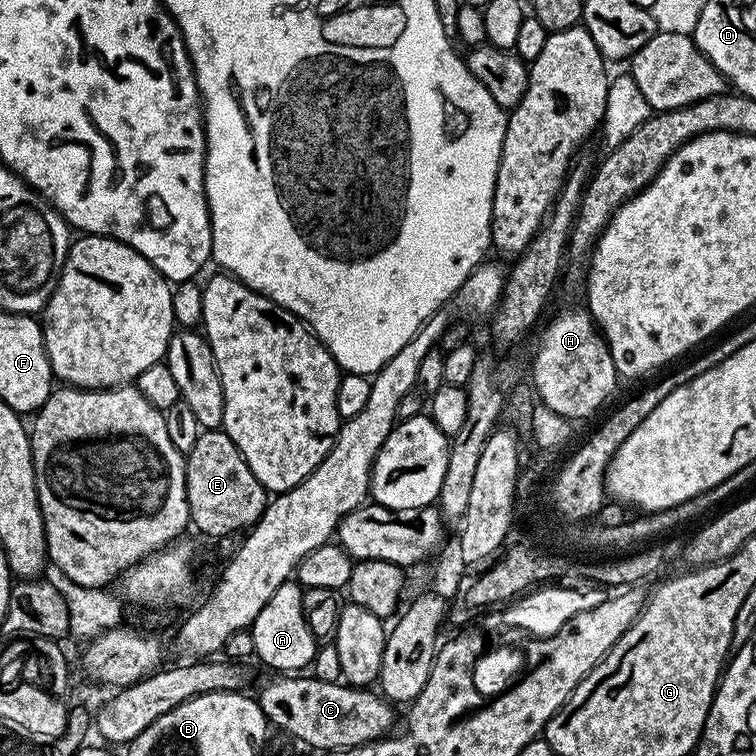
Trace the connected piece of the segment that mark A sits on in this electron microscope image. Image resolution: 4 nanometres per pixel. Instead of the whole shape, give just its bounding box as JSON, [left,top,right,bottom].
[250,579,318,674]

